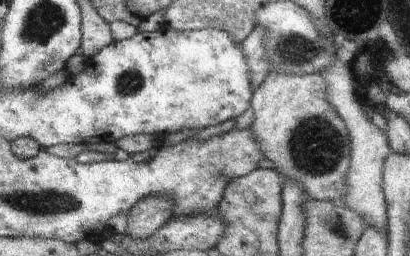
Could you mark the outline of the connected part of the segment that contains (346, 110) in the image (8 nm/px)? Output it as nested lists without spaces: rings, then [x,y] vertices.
[[[336,58],[320,73],[327,86],[325,99],[345,124],[350,141],[350,162],[341,204],[354,211],[367,226],[388,236],[387,204],[383,193],[383,164],[394,152],[385,133],[372,123],[369,111],[362,108],[351,66],[351,63],[344,63]]]

